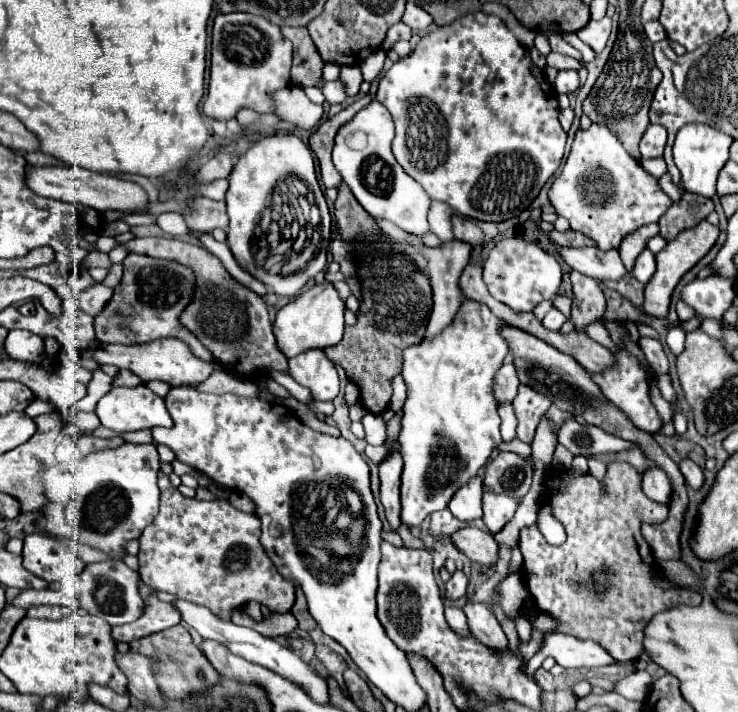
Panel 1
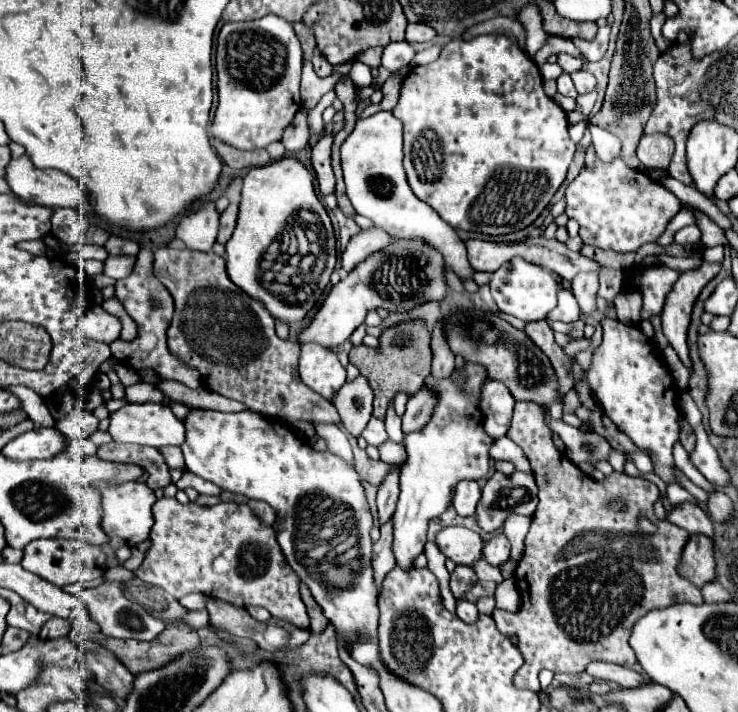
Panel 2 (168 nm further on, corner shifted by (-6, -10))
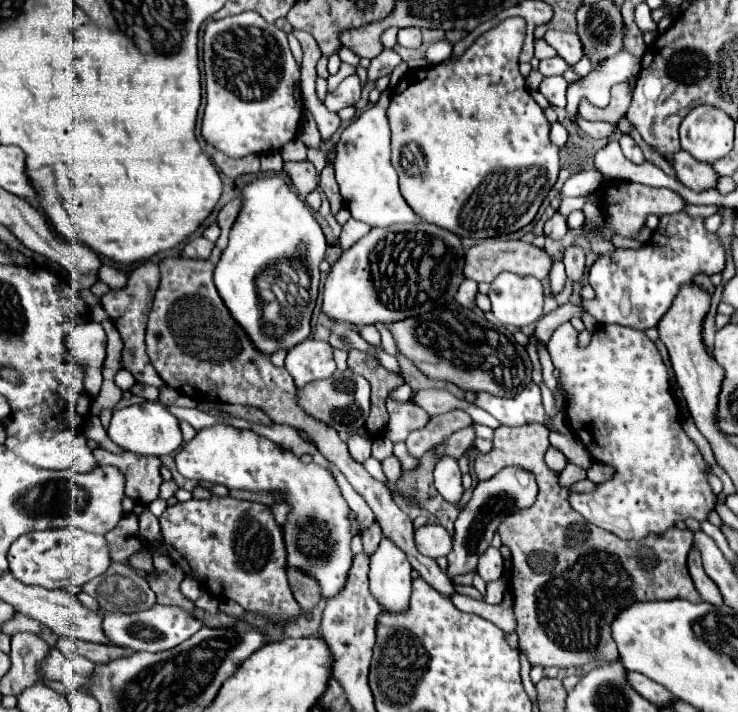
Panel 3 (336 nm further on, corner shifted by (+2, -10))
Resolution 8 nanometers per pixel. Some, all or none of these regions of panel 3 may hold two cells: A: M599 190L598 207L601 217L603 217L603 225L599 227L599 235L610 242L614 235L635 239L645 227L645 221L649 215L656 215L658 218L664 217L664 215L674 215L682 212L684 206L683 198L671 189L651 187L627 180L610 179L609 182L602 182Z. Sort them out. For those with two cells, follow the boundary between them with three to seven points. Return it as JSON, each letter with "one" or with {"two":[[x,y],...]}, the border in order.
{"A":"one"}

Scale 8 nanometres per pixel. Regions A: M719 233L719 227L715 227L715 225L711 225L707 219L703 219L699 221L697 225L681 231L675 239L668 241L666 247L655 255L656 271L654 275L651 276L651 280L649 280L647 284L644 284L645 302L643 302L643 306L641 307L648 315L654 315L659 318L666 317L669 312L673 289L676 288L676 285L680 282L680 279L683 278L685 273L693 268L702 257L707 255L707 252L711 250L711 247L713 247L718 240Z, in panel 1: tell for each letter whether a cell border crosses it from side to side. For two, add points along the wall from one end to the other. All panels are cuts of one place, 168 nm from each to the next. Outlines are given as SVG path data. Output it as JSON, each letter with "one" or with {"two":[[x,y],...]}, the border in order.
{"A":"one"}

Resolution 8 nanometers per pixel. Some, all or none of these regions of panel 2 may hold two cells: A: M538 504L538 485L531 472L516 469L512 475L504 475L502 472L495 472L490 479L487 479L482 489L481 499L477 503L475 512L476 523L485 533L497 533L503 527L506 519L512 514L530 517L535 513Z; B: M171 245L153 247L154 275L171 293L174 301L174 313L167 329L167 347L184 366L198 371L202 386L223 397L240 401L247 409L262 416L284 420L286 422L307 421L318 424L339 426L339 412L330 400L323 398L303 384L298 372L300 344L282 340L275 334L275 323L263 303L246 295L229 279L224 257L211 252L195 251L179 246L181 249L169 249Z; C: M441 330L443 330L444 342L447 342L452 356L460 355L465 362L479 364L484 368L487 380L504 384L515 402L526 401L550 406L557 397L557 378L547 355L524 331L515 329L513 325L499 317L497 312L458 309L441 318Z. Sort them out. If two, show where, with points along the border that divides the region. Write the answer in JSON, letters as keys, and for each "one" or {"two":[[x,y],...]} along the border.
{"A":"one","B":"one","C":"one"}

